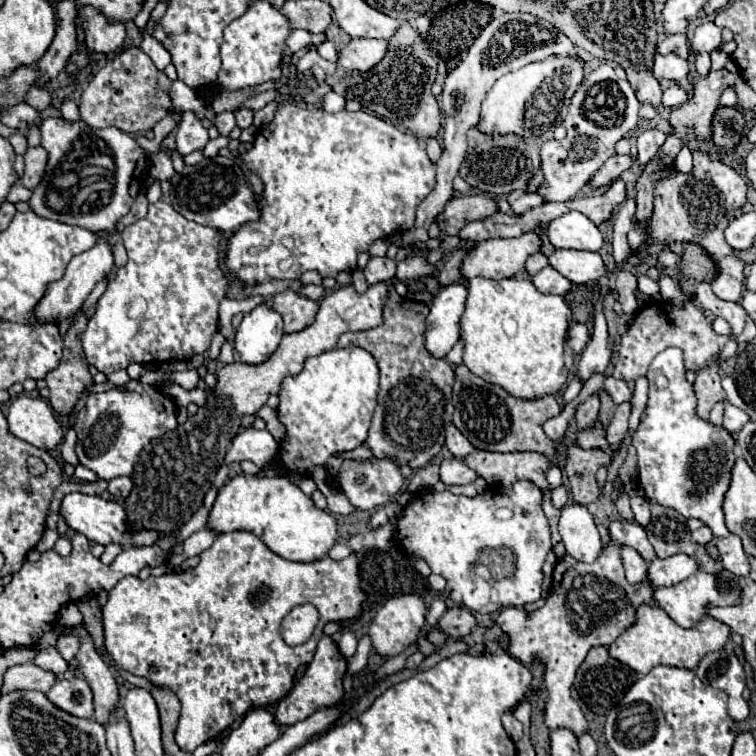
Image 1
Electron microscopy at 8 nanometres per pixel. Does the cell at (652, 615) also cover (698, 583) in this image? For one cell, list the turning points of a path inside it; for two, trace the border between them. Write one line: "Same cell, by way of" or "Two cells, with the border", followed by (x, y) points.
Two cells, with the border (656, 605), (659, 605), (683, 628), (693, 628), (700, 621), (710, 617)

